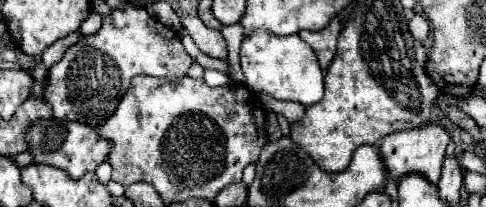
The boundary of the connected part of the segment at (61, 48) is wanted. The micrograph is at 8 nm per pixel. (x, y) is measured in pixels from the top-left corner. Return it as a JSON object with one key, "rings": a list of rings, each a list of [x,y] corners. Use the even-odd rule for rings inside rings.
{"rings":[[[74,32],[74,34],[70,34],[68,38],[64,38],[64,40],[58,40],[56,44],[52,44],[50,48],[46,48],[44,50],[44,54],[42,54],[42,62],[44,62],[44,66],[46,68],[50,68],[52,64],[56,64],[56,62],[60,62],[60,58],[64,56],[64,52],[66,52],[66,48],[68,46],[72,46],[72,44],[76,44],[80,40],[80,34],[78,32]]]}

